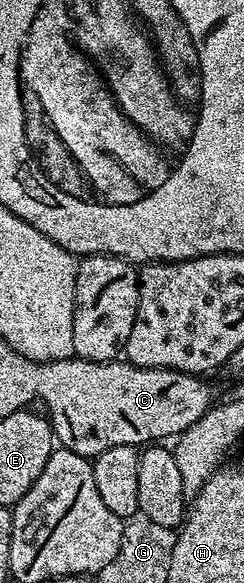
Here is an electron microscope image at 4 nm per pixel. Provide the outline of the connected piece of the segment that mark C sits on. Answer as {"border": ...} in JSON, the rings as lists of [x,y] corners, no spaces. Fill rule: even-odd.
{"border":[[[69,357],[57,360],[57,372],[45,372],[36,369],[35,390],[43,394],[47,401],[46,417],[51,426],[63,430],[63,438],[58,445],[64,450],[72,450],[88,460],[94,460],[101,452],[118,446],[146,447],[159,444],[163,438],[174,439],[199,426],[199,421],[213,405],[211,390],[202,377],[194,374],[182,374],[176,370],[157,370],[133,366],[126,360],[114,362],[86,362],[84,358]]]}

